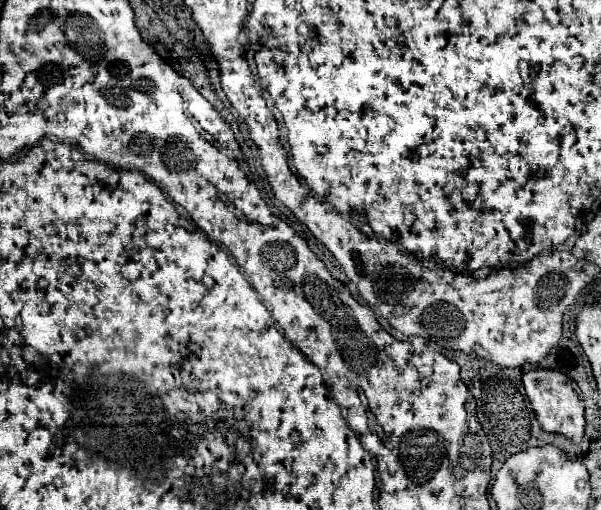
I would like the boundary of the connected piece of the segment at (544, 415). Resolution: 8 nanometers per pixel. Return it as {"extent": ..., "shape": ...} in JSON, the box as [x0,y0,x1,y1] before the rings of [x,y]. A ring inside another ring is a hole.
{"extent":[523,370,585,444],"shape":[[[529,370],[523,374],[523,384],[527,390],[527,396],[531,400],[531,408],[535,410],[537,422],[545,432],[553,432],[553,434],[563,434],[565,438],[569,438],[571,442],[579,444],[583,442],[583,434],[585,434],[585,410],[583,410],[583,402],[579,398],[579,394],[573,390],[571,380],[557,370]]]}

